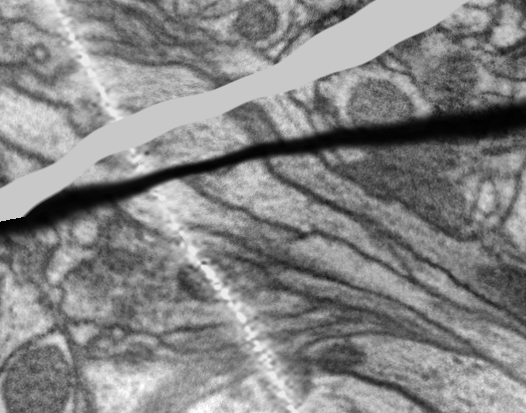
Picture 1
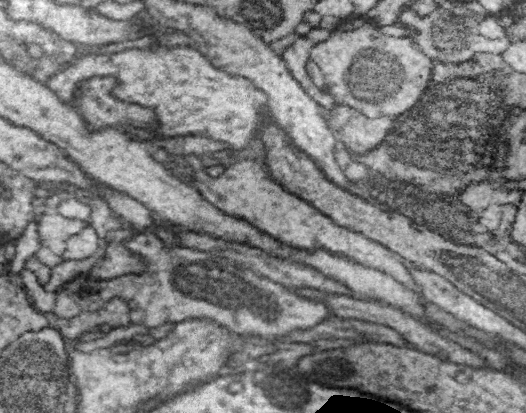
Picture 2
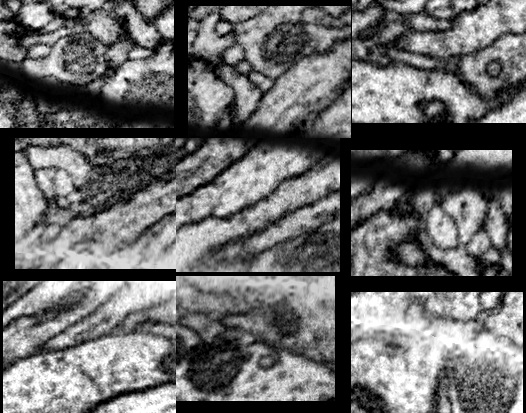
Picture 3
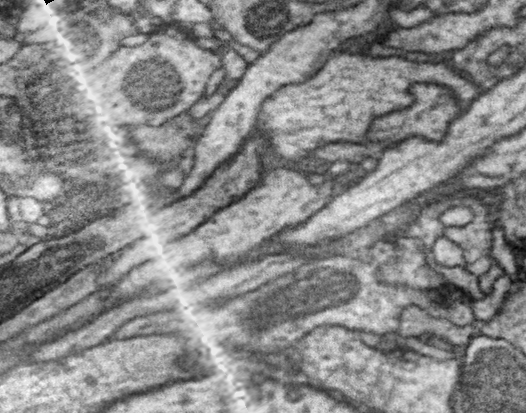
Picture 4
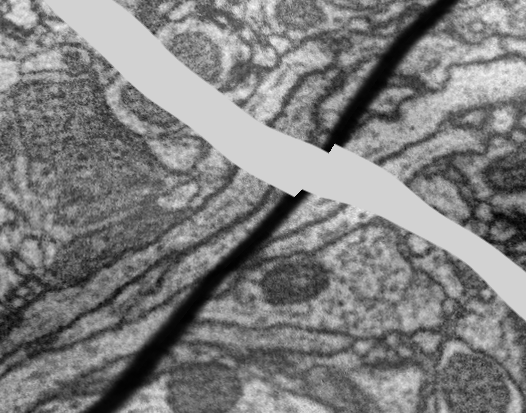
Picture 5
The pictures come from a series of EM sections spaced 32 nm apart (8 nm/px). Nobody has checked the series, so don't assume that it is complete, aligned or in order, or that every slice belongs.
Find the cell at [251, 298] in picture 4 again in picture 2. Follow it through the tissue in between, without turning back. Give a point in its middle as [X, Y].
[178, 284]

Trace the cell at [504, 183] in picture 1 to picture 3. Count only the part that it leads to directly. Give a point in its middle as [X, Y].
[44, 177]

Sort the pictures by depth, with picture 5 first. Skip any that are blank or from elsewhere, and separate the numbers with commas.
5, 1, 3, 2, 4

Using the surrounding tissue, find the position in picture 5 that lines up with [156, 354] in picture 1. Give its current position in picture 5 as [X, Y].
[358, 358]

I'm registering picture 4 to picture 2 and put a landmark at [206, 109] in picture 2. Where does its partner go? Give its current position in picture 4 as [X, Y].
[322, 117]

